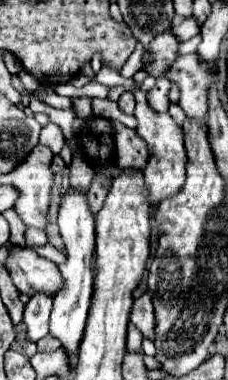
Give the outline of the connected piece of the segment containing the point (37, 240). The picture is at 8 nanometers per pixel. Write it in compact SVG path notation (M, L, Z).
M33 227L27 228L25 238L27 246L40 246L47 243L45 231Z

